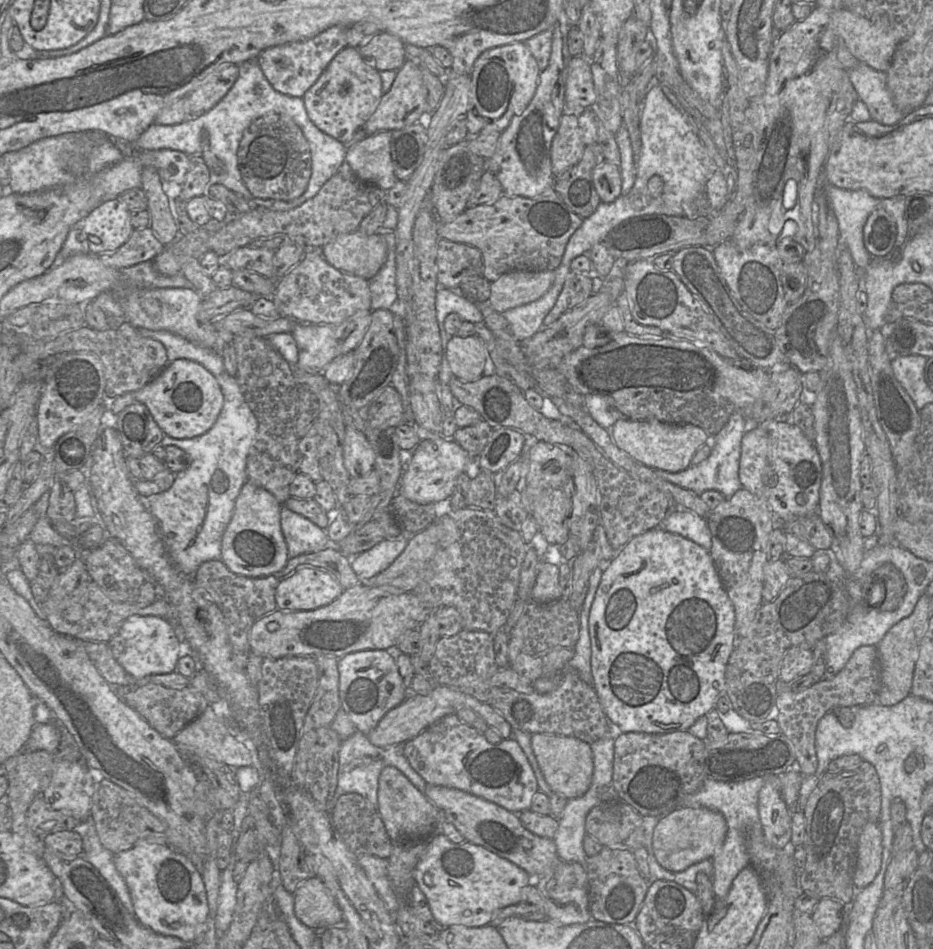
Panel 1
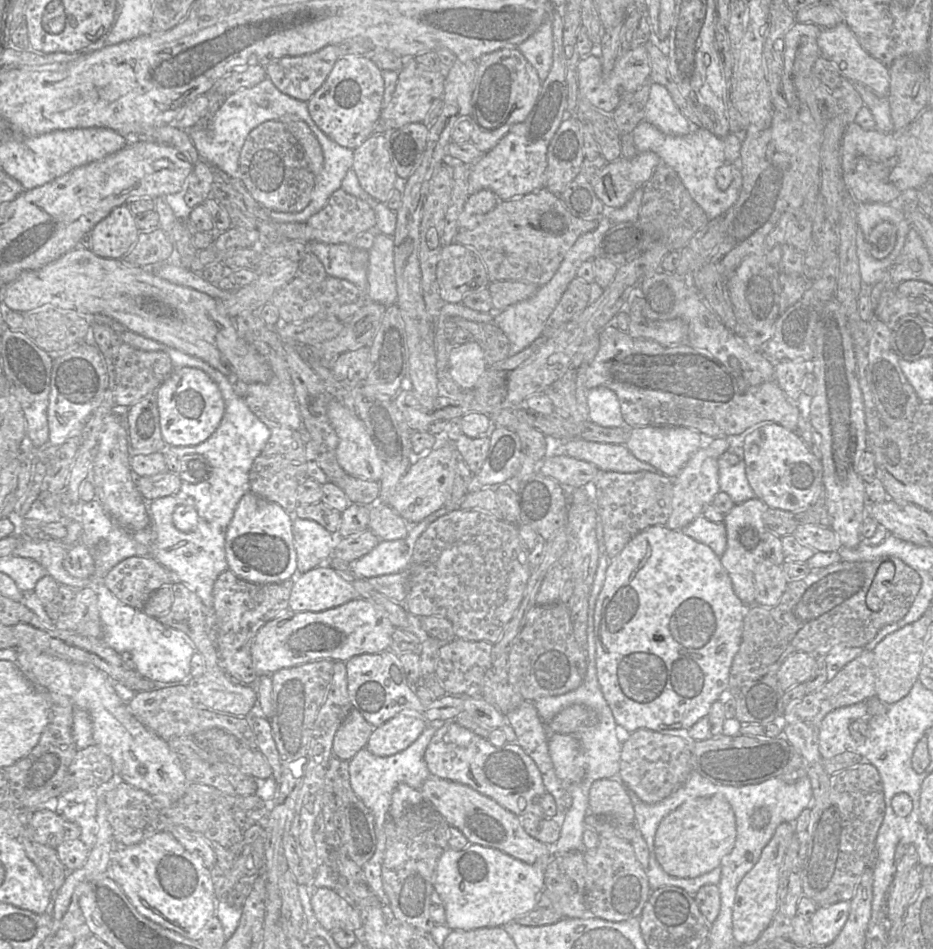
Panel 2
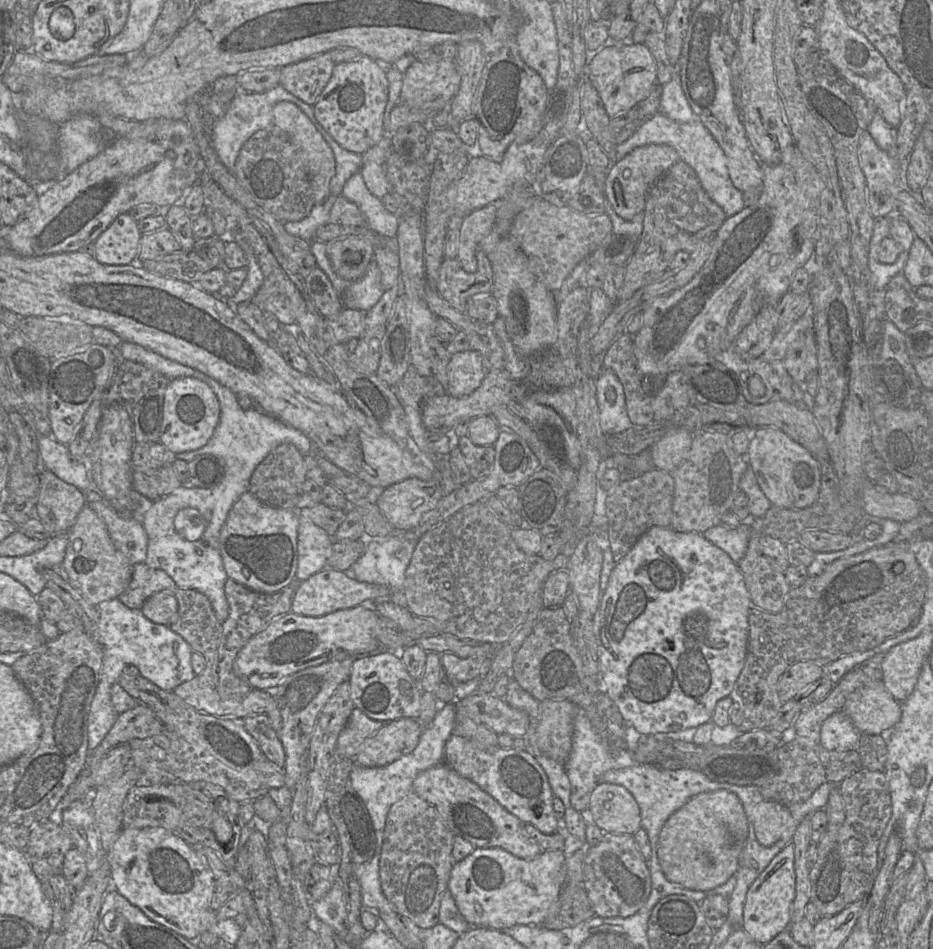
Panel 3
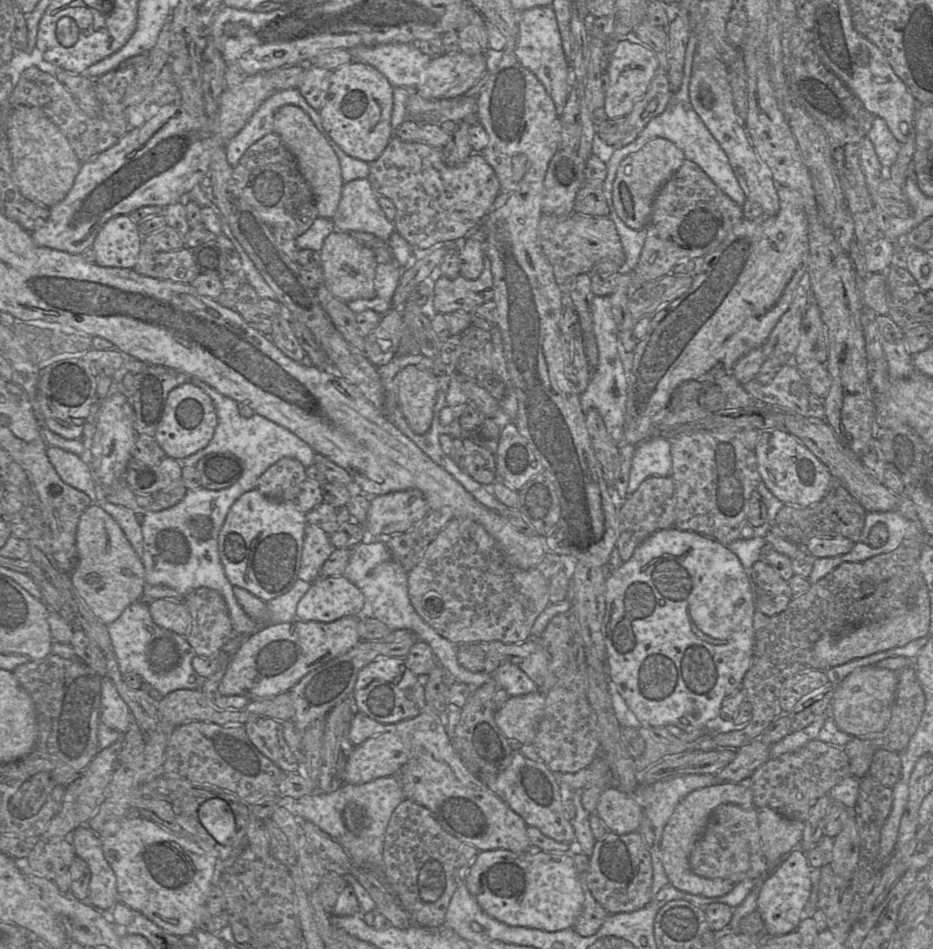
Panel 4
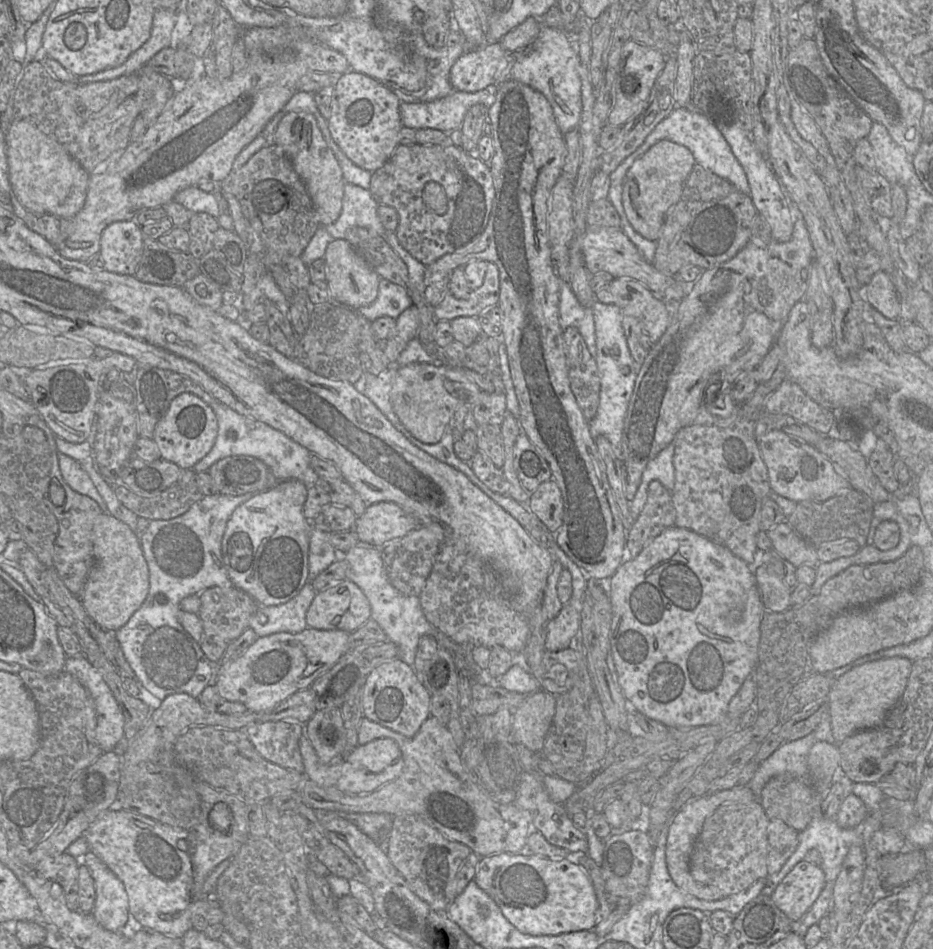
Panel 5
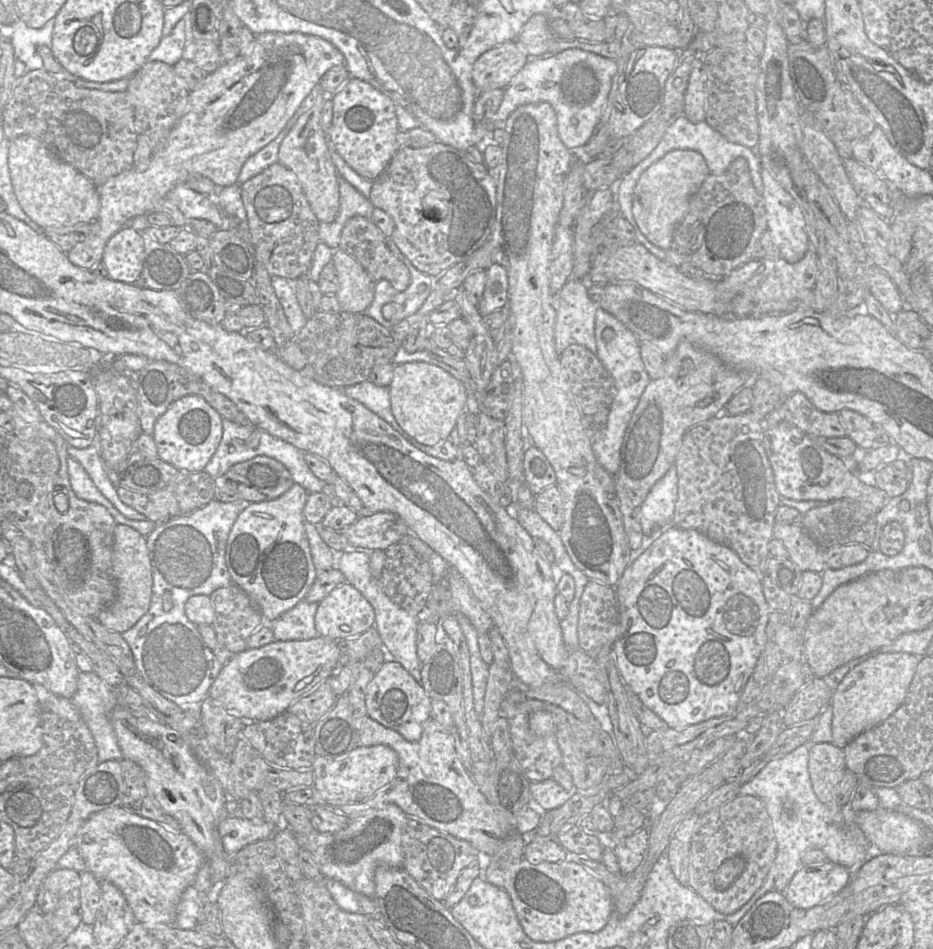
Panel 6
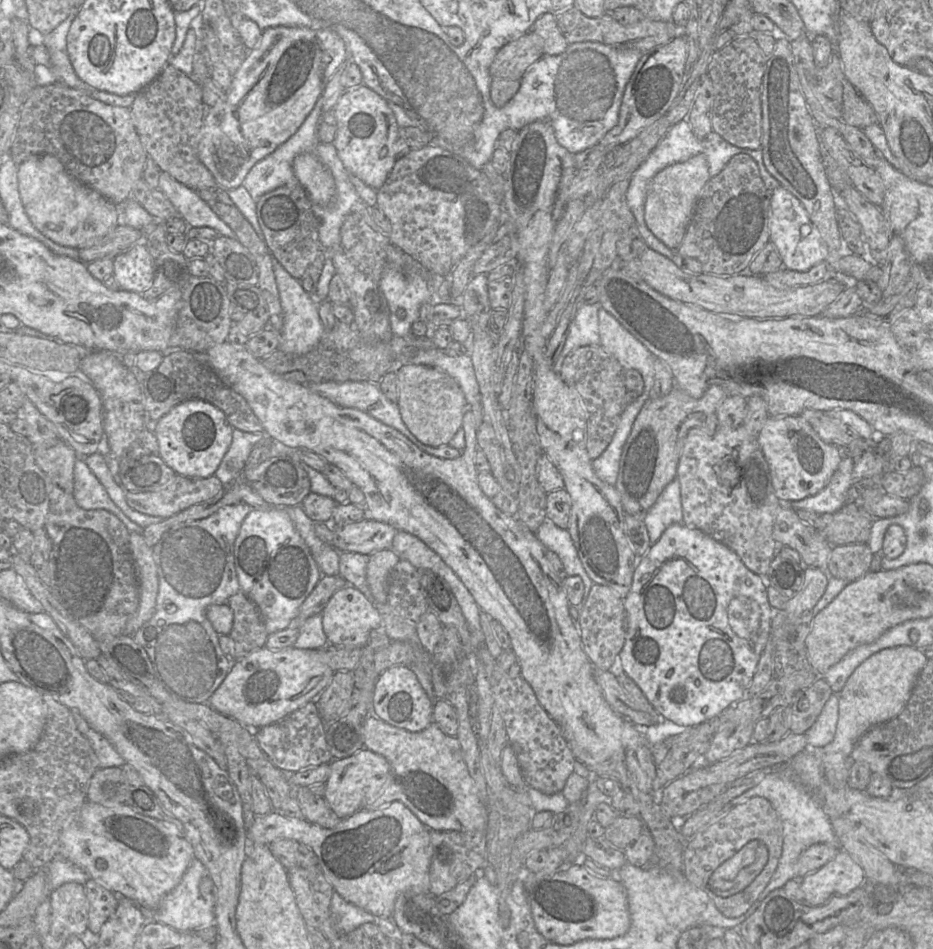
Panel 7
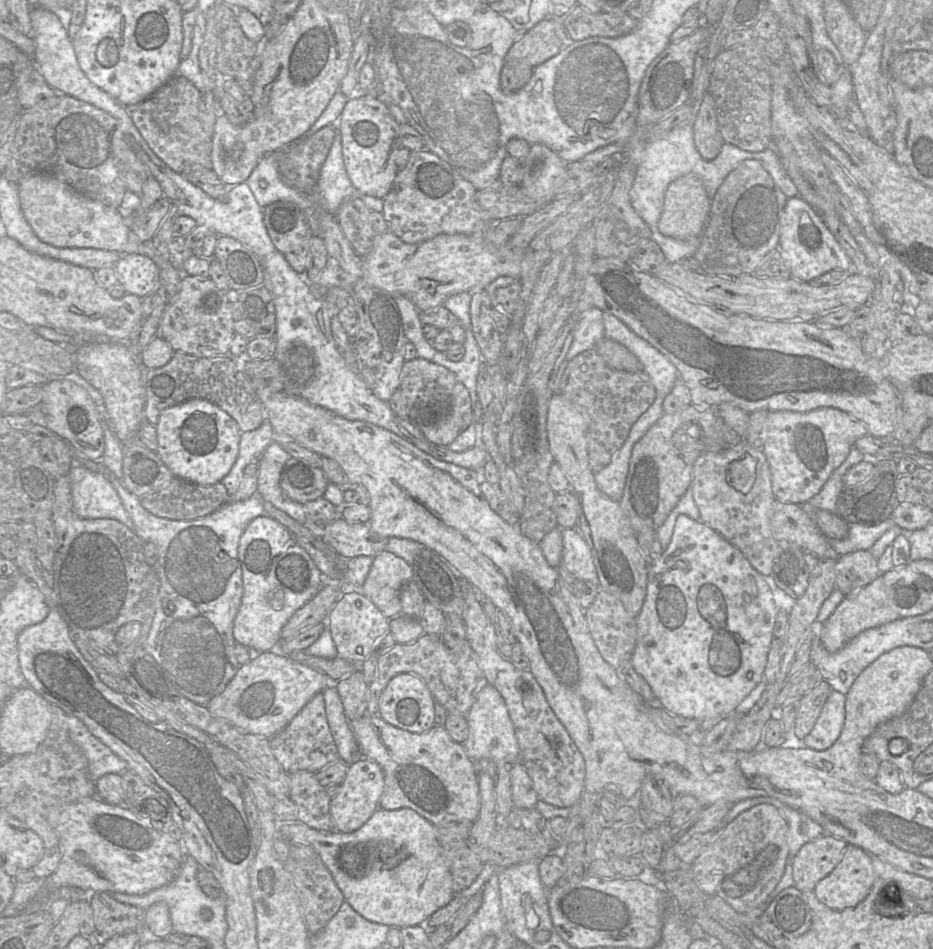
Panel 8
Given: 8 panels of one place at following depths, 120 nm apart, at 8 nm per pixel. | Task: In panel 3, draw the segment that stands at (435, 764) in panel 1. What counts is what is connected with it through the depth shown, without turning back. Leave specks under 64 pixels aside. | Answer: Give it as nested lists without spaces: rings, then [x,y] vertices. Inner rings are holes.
[[[452,734],[445,744],[441,763],[476,783],[523,824],[531,824],[544,834],[559,831],[559,821],[553,809],[554,795],[547,775],[528,750],[486,749],[474,741]]]

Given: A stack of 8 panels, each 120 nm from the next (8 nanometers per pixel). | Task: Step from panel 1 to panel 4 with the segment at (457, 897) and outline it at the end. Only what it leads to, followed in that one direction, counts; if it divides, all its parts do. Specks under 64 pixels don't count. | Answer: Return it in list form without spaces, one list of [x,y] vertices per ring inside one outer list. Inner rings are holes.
[[[479,851],[463,883],[486,914],[511,926],[549,932],[572,928],[583,909],[582,884],[572,854]]]

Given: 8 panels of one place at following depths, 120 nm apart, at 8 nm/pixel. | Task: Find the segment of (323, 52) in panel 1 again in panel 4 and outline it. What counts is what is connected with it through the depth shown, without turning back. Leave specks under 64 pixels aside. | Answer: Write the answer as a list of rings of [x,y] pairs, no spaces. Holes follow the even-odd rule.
[[[312,64],[307,65],[304,79],[298,87],[307,103],[318,112],[323,107],[330,88],[331,75],[330,70]]]

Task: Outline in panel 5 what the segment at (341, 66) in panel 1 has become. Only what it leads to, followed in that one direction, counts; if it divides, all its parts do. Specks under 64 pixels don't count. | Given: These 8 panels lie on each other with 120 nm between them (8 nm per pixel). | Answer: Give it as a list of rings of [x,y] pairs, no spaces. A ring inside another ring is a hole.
[[[348,70],[337,80],[331,101],[331,116],[327,120],[331,136],[343,153],[357,166],[371,173],[381,168],[391,157],[399,143],[402,122],[399,112],[400,100],[387,87],[371,77]]]

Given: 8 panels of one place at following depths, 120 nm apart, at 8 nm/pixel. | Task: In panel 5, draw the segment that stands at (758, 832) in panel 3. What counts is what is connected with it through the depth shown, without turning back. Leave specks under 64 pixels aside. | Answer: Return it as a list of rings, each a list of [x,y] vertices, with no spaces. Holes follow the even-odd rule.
[[[771,819],[768,834],[768,876],[778,873],[799,843],[799,832],[783,821]]]

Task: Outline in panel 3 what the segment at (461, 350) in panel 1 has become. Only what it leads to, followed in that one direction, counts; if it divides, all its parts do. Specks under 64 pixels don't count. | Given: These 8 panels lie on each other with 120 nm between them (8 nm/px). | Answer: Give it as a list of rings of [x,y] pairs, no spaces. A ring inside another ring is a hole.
[[[466,350],[451,355],[447,365],[447,376],[447,394],[455,398],[470,395],[481,385],[486,376],[481,354]]]

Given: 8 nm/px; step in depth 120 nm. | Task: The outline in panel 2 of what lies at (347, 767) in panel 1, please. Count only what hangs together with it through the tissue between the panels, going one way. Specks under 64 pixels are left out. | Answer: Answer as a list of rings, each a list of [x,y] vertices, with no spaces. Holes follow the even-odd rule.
[[[427,724],[420,736],[405,750],[386,757],[372,754],[367,748],[362,748],[349,762],[350,784],[354,793],[364,802],[374,817],[377,849],[386,850],[385,823],[389,817],[392,793],[400,783],[420,789],[431,773],[424,759],[425,751],[441,725]]]

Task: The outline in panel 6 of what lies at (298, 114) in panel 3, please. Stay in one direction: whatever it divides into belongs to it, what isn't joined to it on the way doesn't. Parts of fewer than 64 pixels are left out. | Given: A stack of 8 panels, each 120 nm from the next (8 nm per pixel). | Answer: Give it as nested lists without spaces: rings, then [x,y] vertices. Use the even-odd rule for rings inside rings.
[[[320,88],[314,105],[299,117],[283,139],[278,156],[279,163],[291,170],[298,178],[307,201],[319,222],[333,222],[340,209],[337,169],[330,156],[322,129],[322,109],[326,95]]]

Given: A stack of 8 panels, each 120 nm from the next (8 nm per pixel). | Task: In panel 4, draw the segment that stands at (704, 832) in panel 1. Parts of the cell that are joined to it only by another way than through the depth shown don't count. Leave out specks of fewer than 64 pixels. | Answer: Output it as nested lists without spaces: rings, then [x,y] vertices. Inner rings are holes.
[[[721,783],[692,792],[675,808],[663,831],[660,860],[670,883],[676,889],[689,894],[711,898],[723,896],[734,888],[735,883],[729,880],[707,879],[694,874],[689,862],[694,844],[702,834],[711,813],[719,805],[727,803],[750,810],[754,807],[752,792],[745,783]]]

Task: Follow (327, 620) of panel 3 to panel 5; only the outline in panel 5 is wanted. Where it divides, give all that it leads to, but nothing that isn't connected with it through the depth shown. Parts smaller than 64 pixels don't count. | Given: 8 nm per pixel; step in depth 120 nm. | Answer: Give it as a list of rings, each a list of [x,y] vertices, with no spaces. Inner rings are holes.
[[[306,628],[299,633],[279,632],[259,637],[236,660],[219,670],[214,685],[221,698],[240,702],[248,711],[273,709],[292,694],[309,689],[348,650],[350,633]]]

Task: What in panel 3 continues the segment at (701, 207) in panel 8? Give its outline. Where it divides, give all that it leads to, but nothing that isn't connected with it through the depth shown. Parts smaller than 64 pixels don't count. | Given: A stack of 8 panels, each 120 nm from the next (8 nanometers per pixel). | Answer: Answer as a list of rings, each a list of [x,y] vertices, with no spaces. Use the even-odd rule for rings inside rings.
[[[648,144],[638,147],[620,160],[613,161],[606,172],[605,197],[615,213],[624,220],[631,220],[643,213],[647,194],[657,179],[679,161],[677,151],[667,144]]]

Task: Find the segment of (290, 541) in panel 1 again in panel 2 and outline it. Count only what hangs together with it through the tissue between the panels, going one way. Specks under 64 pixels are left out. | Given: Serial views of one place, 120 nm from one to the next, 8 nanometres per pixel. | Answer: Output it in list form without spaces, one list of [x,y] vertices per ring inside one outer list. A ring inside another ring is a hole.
[[[293,517],[292,532],[299,574],[330,560],[336,541],[335,535],[313,520],[298,517]]]

